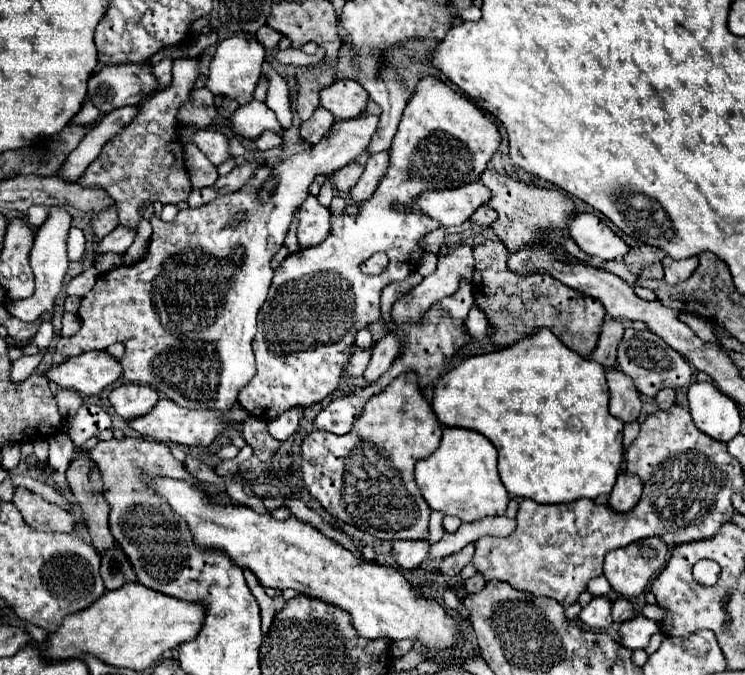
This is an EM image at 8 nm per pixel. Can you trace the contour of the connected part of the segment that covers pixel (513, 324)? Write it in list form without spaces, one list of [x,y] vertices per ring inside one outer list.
[[[483,241],[475,247],[475,275],[473,275],[473,295],[475,303],[485,311],[489,323],[495,327],[495,345],[513,345],[515,341],[547,327],[555,337],[567,345],[571,351],[589,357],[597,345],[601,323],[605,319],[605,309],[601,301],[587,297],[559,281],[551,275],[531,275],[519,277],[507,267],[509,251],[501,241]]]

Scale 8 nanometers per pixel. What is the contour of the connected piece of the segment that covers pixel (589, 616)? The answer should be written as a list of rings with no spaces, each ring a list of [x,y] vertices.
[[[593,597],[593,601],[583,607],[579,613],[579,621],[591,629],[605,629],[613,623],[611,619],[611,599],[609,597]]]

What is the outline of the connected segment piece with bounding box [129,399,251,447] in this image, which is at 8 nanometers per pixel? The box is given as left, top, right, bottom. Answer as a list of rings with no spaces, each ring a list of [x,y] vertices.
[[[161,399],[161,401],[157,401],[157,405],[149,413],[145,413],[137,419],[131,419],[129,427],[135,429],[139,435],[153,437],[153,439],[159,439],[159,441],[169,441],[169,443],[179,443],[179,445],[193,445],[193,447],[207,447],[217,437],[217,433],[223,429],[223,425],[243,423],[249,417],[251,415],[247,411],[243,411],[241,405],[237,405],[235,409],[229,409],[227,413],[213,411],[213,409],[191,411],[191,409],[179,407],[177,403],[173,403],[169,399]]]

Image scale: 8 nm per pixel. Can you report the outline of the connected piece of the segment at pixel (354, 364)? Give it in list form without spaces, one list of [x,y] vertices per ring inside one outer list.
[[[355,349],[349,363],[345,365],[345,371],[351,375],[351,377],[359,377],[363,375],[363,369],[367,367],[367,361],[371,359],[371,349],[369,351],[361,351],[361,349]]]

